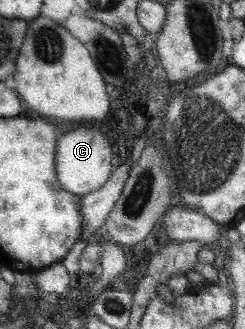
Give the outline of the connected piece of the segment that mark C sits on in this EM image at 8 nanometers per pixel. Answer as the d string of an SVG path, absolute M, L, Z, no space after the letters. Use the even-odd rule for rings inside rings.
M79 127L64 132L56 145L56 178L60 186L72 194L84 196L98 190L114 169L108 138L96 127Z

